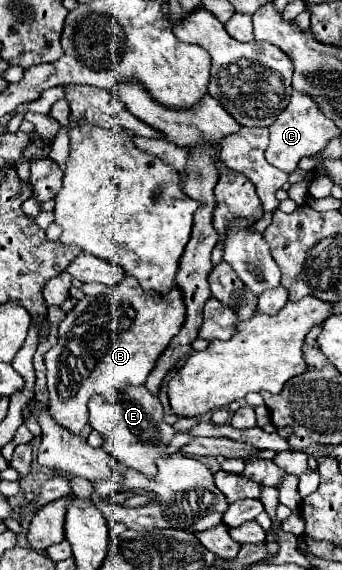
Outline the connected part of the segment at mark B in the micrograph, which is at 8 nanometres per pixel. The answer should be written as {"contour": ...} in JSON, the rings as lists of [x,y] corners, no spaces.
{"contour":[[[124,278],[118,286],[100,296],[84,296],[58,326],[58,344],[44,354],[48,372],[50,412],[74,434],[88,424],[88,400],[94,394],[114,400],[114,394],[128,384],[144,384],[158,356],[180,332],[186,320],[182,292],[174,286],[166,296],[142,290],[138,280]]]}

